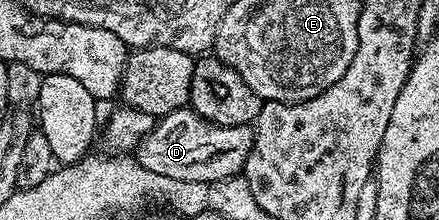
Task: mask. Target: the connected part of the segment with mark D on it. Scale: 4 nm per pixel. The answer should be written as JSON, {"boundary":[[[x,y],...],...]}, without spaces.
{"boundary":[[[186,107],[184,109],[173,109],[166,117],[160,118],[154,124],[152,131],[141,140],[140,145],[135,150],[135,160],[143,167],[147,167],[147,171],[155,171],[155,175],[163,175],[167,179],[183,179],[184,181],[204,181],[206,183],[211,181],[218,181],[219,179],[227,179],[228,177],[236,177],[245,168],[247,155],[253,146],[253,129],[249,125],[216,125],[207,119],[203,119],[199,114],[193,112],[192,108]]]}

